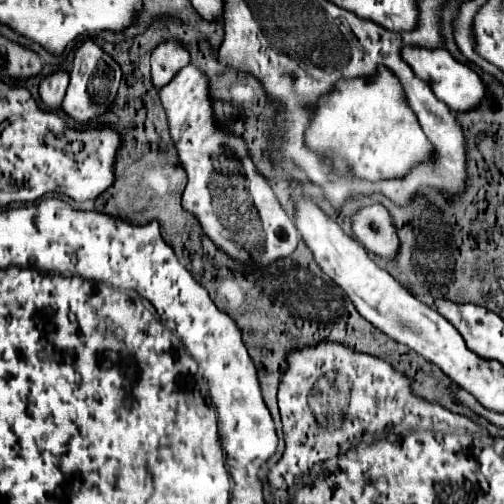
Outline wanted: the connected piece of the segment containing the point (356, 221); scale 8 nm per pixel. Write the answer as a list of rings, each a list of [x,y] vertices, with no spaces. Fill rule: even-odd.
[[[382,203],[362,207],[350,219],[352,235],[360,245],[380,261],[394,261],[398,257],[400,241],[392,215]]]

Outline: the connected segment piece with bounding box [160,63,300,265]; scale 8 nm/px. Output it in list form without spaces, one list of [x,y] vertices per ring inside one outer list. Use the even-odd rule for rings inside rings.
[[[190,63],[160,89],[160,97],[180,163],[188,173],[182,207],[198,217],[204,233],[230,257],[262,265],[288,257],[300,241],[296,227],[276,199],[270,181],[252,163],[244,137],[222,129],[224,121],[216,117],[208,75]]]

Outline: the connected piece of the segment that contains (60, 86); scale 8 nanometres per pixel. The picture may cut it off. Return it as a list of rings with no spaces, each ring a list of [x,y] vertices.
[[[60,69],[60,71],[56,71],[56,73],[42,79],[40,97],[42,97],[42,101],[46,105],[58,107],[62,103],[62,99],[64,99],[66,87],[68,87],[68,71]]]

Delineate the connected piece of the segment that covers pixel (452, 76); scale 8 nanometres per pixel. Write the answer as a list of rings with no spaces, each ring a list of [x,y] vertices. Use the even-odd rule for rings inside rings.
[[[402,47],[402,59],[414,69],[414,75],[422,81],[426,81],[434,95],[444,101],[452,111],[472,109],[476,107],[484,97],[484,85],[480,77],[468,67],[458,63],[446,49],[426,49],[426,47]]]

